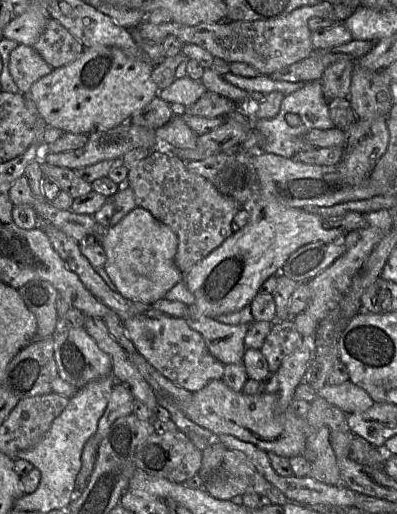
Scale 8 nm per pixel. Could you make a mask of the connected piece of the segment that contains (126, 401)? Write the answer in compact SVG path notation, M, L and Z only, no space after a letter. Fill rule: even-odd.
M115 383L107 407L99 420L96 431L97 452L100 441L105 436L109 427L120 417L132 414L134 396L123 384Z

